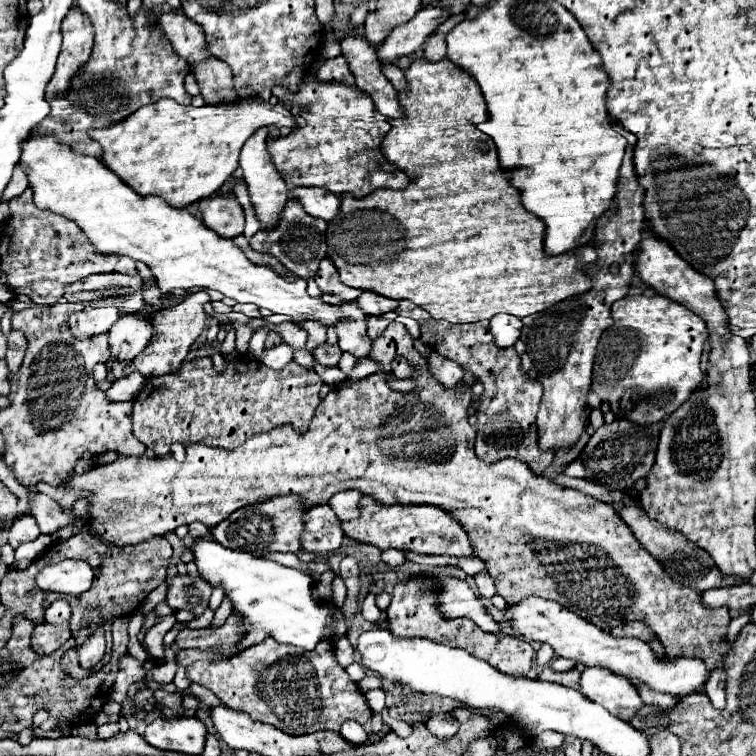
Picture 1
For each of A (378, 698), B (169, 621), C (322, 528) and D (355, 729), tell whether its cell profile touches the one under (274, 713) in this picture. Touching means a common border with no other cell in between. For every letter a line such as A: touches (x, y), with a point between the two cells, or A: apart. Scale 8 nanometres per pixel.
A: touches (368, 703)
B: apart
C: apart
D: touches (352, 720)

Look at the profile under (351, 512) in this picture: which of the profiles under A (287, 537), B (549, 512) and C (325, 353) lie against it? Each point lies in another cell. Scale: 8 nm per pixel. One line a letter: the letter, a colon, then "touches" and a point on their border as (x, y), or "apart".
A: apart
B: touches (343, 490)
C: apart

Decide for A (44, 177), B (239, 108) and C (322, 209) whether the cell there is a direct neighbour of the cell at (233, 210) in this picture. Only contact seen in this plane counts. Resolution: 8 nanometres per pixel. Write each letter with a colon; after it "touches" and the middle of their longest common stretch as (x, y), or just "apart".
A: touches (215, 230)
B: touches (209, 195)
C: apart

